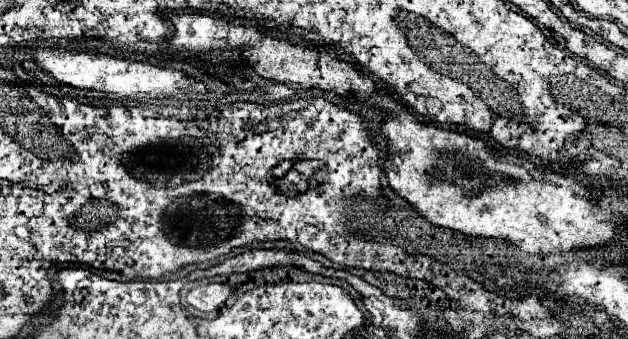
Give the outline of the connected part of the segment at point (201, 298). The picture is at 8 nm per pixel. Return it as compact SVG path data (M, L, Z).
M205 283L187 293L187 303L205 313L217 309L233 295L233 287L227 283Z

